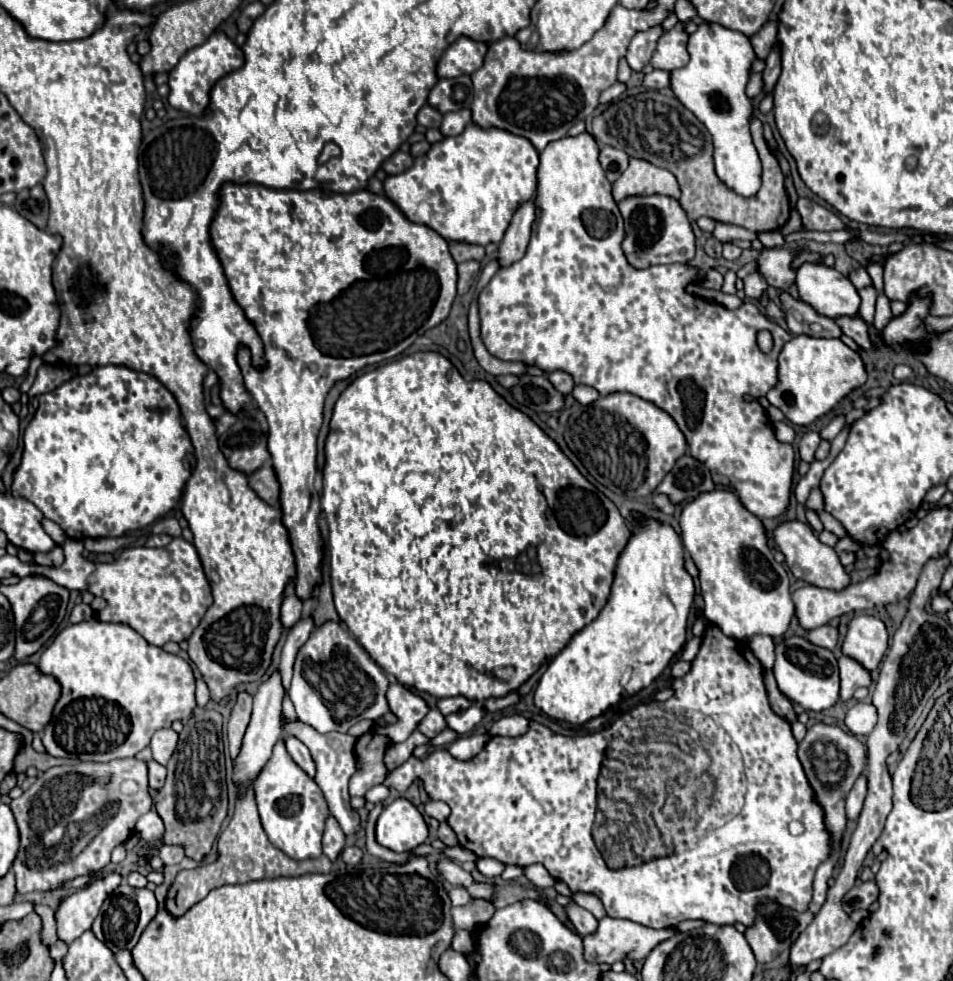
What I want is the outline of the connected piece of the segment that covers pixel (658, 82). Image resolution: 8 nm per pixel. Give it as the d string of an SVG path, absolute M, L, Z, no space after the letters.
M653 70L651 74L645 74L643 76L643 86L645 88L667 88L669 86L669 72L665 70Z

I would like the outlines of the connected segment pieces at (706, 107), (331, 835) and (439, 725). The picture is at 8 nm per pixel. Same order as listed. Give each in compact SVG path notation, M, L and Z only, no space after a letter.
M703 24L689 36L687 50L691 60L687 66L671 72L671 90L709 130L713 140L715 174L725 186L729 186L729 190L743 198L751 198L761 188L761 160L749 130L749 122L753 120L753 100L745 94L751 76L751 62L755 60L753 46L741 32L719 24Z
M329 816L327 820L327 828L325 828L325 834L323 834L323 854L335 862L335 858L341 854L345 846L345 834L341 832L337 820L333 816Z
M431 708L429 714L425 714L425 718L417 724L417 730L423 732L427 738L433 738L437 736L441 730L445 730L447 724L445 724L445 718L443 714L437 710L437 708Z

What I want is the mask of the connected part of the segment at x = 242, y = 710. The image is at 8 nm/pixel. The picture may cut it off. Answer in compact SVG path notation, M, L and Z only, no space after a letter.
M239 692L231 710L231 718L229 718L229 750L231 750L231 758L235 758L239 754L241 748L241 740L245 734L245 728L249 724L251 718L251 694L247 692Z

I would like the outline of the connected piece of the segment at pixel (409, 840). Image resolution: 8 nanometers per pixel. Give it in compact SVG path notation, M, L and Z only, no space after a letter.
M405 798L393 800L377 820L377 842L393 852L407 852L423 844L427 824L421 812Z

